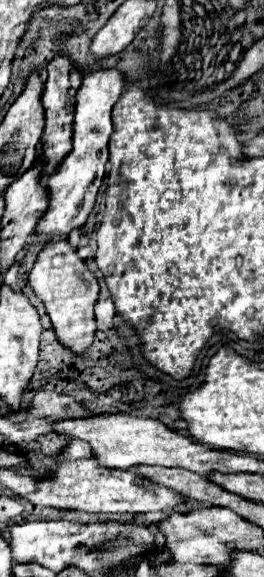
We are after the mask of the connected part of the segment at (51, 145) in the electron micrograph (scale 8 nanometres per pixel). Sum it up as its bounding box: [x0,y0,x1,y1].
[39,55,81,175]

